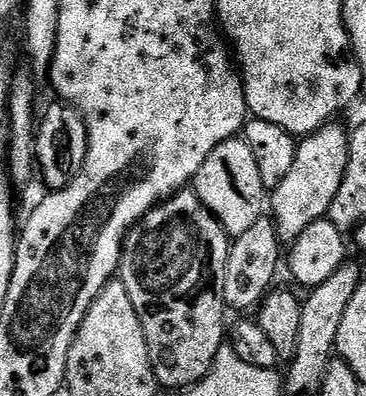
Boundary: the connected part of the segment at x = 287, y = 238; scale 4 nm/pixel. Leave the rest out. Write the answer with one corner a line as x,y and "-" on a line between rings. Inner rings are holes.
331,122
297,141
296,162
288,170
288,178
273,189
272,211
274,225
278,228
278,237
284,242
293,242
312,226
312,222
323,219
337,191
344,182
349,162
350,132
342,129
338,122

